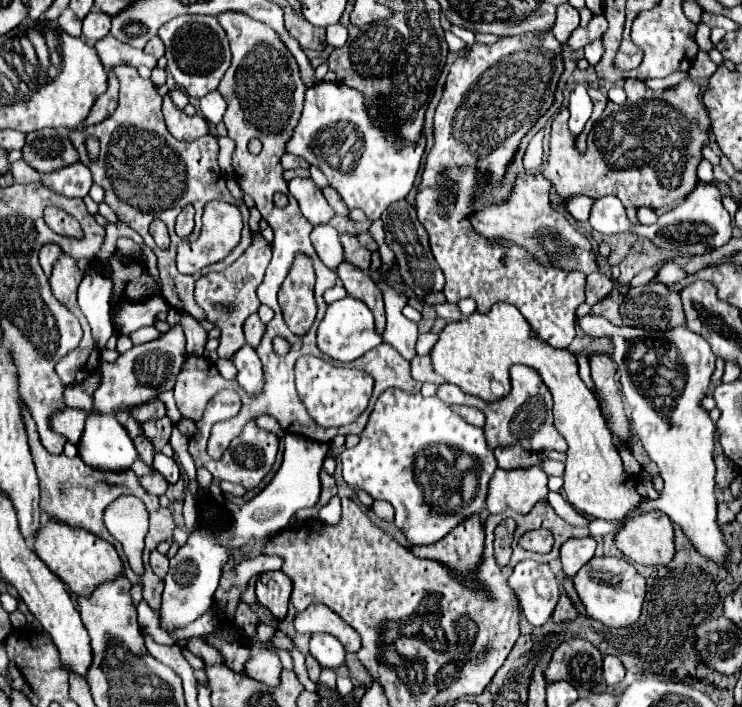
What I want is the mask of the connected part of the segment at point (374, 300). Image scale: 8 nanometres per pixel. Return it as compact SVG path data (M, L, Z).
M342 262L336 270L338 278L342 280L346 292L358 300L362 300L372 312L374 312L374 324L376 330L382 332L384 324L386 324L386 316L384 316L384 302L382 302L382 292L380 288L370 280L370 276L358 268L354 268L348 262Z

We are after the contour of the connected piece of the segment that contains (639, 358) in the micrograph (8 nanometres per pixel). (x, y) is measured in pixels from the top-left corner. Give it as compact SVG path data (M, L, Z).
M592 314L582 316L576 322L588 336L612 340L612 360L620 372L622 394L630 408L632 428L648 456L658 464L664 480L662 496L654 501L643 500L638 512L645 514L661 510L668 514L684 530L700 554L724 564L726 546L720 526L716 524L714 498L716 466L712 450L716 424L702 408L702 398L706 396L716 362L710 344L686 326L672 328L668 332L648 332L632 326L614 326L606 318Z

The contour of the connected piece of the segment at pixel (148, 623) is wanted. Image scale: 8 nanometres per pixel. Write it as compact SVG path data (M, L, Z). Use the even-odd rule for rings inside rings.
M142 600L140 606L138 606L138 626L140 626L140 630L158 644L174 644L172 638L168 636L168 632L164 632L164 628L160 628L160 624L156 624L158 618L160 616L152 608L148 608L148 604L144 604L144 600Z

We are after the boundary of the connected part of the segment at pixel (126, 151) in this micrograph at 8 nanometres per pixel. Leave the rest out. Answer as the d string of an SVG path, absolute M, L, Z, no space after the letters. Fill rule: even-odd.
M116 66L114 72L116 78L120 80L118 108L110 118L106 118L100 124L92 128L74 130L70 138L80 154L80 162L90 168L94 182L104 188L106 192L104 202L114 210L118 220L128 224L132 230L136 230L144 238L144 244L150 246L152 252L156 254L162 298L172 308L188 312L196 320L204 320L204 312L196 306L192 290L194 290L194 282L206 272L184 276L176 270L174 264L176 246L182 242L182 238L176 236L174 224L176 224L176 216L186 204L192 204L196 208L196 216L202 216L202 208L208 204L208 200L236 202L226 188L226 182L218 166L218 140L214 134L206 134L202 138L196 138L194 142L176 140L164 124L162 96L158 94L154 82L150 78L142 78L138 70L132 66ZM88 136L98 138L100 142L100 154L96 160L92 160L86 152ZM154 218L164 220L170 230L172 242L168 250L160 250L154 244L154 238L148 234L148 226Z

